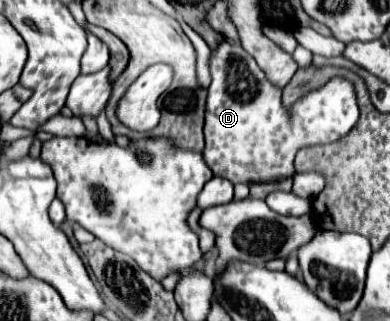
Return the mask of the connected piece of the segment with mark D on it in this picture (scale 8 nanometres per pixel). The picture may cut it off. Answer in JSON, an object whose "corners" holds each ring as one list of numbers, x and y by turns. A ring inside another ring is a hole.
{"corners":[[221,42,211,54,211,86,205,112,205,148,203,158,215,176,227,178,233,184,267,184,295,174,293,160,299,148,315,144,333,144,347,136,359,120,359,104,353,82,343,76,329,78,323,86,309,90,289,108,281,104,281,88,265,78,257,62,237,42]]}

